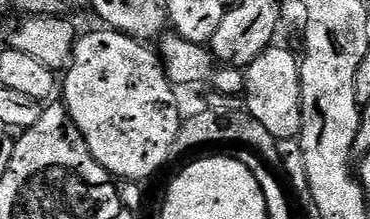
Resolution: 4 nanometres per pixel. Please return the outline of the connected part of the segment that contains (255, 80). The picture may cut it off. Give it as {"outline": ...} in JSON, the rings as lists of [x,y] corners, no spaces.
{"outline":[[[272,46],[267,48],[255,61],[247,65],[245,69],[245,97],[247,96],[246,111],[250,112],[269,134],[275,136],[276,141],[294,141],[299,132],[303,129],[303,111],[301,110],[301,98],[299,97],[299,65],[300,61],[287,48]]]}

